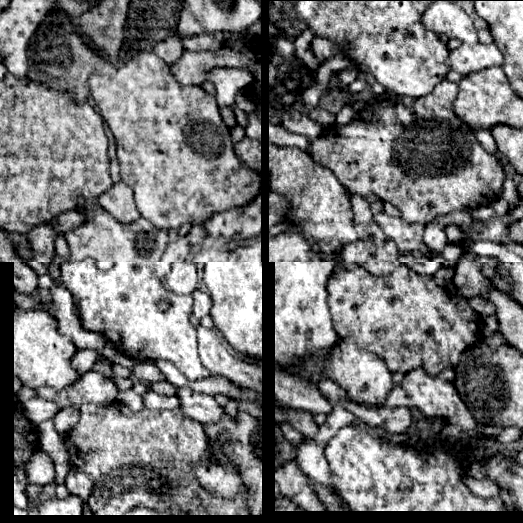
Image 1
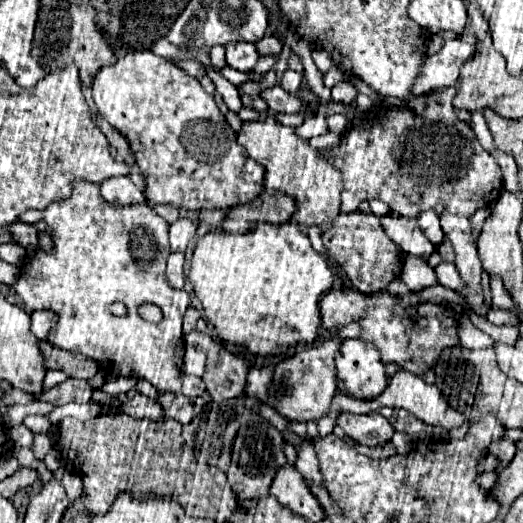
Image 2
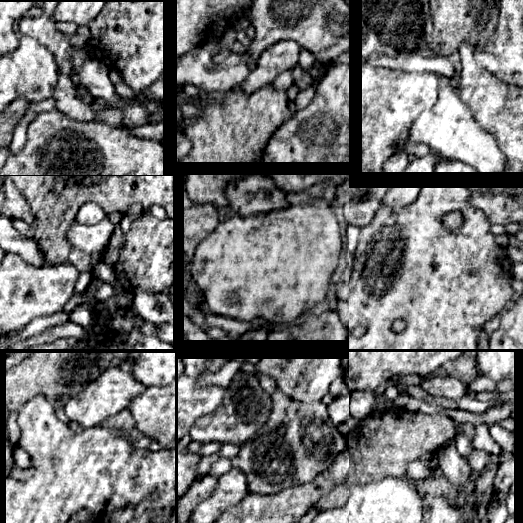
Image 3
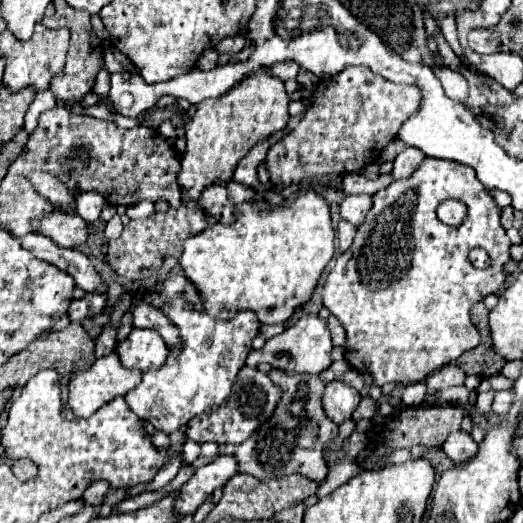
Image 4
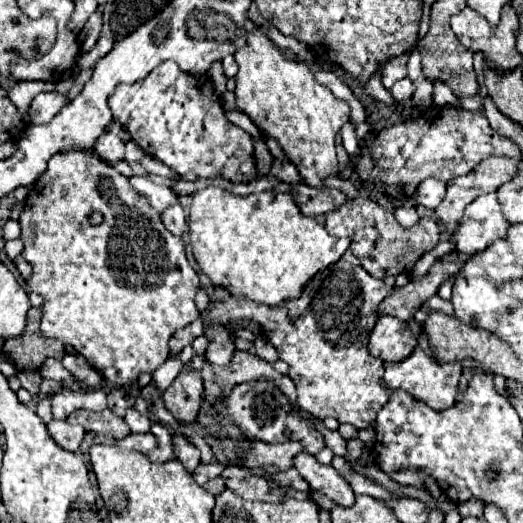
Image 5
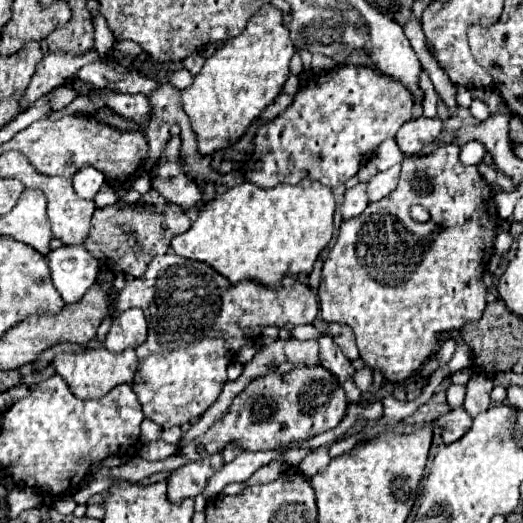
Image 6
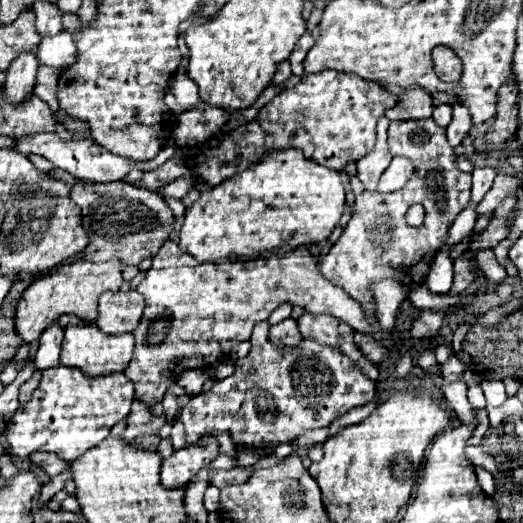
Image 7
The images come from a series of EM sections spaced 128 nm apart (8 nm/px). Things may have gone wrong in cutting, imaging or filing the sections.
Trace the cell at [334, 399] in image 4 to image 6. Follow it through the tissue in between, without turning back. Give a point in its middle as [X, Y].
[334, 360]

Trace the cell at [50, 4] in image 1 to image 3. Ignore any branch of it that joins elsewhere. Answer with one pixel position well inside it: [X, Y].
[518, 59]

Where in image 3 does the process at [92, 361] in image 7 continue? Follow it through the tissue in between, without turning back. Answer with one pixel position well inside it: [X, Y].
[110, 394]

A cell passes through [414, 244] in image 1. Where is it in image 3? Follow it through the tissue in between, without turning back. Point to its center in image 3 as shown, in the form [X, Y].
[90, 238]

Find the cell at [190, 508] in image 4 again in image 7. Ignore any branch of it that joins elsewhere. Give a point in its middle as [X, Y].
[177, 471]

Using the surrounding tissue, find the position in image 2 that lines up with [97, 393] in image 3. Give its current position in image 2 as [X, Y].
[430, 389]

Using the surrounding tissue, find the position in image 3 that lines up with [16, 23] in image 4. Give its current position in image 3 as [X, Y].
[4, 25]

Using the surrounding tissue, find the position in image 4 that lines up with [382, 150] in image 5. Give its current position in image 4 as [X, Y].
[140, 150]

